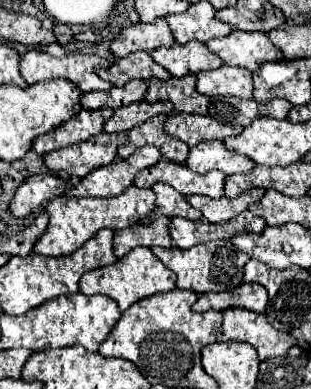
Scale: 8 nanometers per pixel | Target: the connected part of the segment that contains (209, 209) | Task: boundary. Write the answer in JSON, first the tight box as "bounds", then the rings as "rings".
{"bounds":[189,187,265,223],"rings":[[[255,187],[251,191],[245,191],[243,195],[239,195],[235,199],[227,199],[227,197],[211,199],[211,197],[203,197],[203,195],[191,195],[189,203],[203,213],[203,219],[207,223],[223,223],[223,221],[243,213],[247,209],[247,205],[259,201],[263,197],[263,193],[265,193],[263,189]]]}

